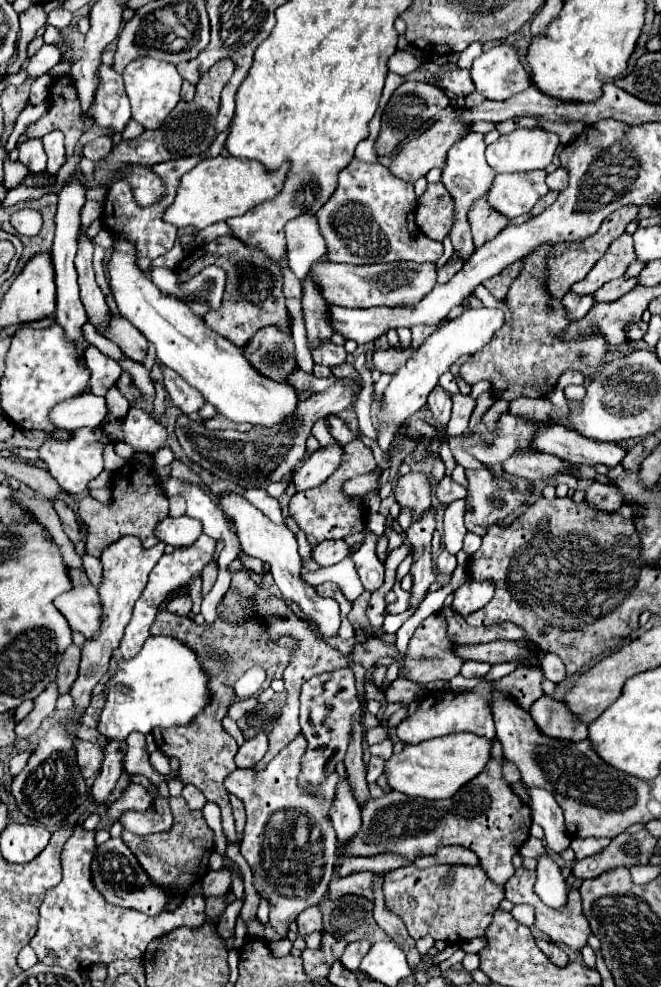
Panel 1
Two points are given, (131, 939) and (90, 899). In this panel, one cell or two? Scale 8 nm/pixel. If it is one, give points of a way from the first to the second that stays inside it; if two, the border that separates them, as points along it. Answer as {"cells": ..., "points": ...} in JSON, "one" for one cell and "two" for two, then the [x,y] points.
{"cells":"one","points":[[130,936]]}

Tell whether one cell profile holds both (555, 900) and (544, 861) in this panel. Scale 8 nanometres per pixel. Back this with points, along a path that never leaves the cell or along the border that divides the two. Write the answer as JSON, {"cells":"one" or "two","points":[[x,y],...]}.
{"cells":"one","points":[[548,888]]}

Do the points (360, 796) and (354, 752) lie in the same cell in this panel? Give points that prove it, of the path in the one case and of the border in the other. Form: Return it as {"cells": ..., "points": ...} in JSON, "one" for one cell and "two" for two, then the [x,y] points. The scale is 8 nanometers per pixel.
{"cells":"one","points":[[357,774]]}

